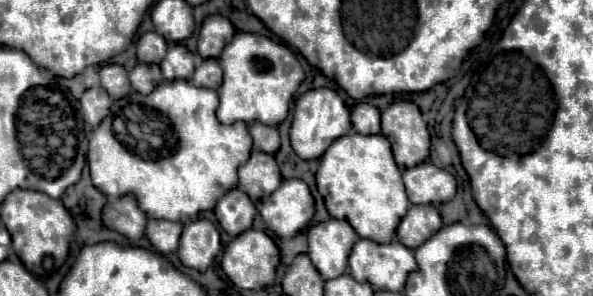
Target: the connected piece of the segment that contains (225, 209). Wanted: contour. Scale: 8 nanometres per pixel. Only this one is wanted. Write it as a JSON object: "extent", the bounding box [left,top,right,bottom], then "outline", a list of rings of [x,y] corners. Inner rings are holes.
{"extent":[213,189,257,237],"outline":[[[231,189],[227,195],[223,195],[223,199],[219,199],[219,203],[215,205],[213,211],[217,215],[219,225],[231,237],[241,235],[243,231],[251,229],[255,213],[257,213],[249,195],[239,191],[239,189]]]}

